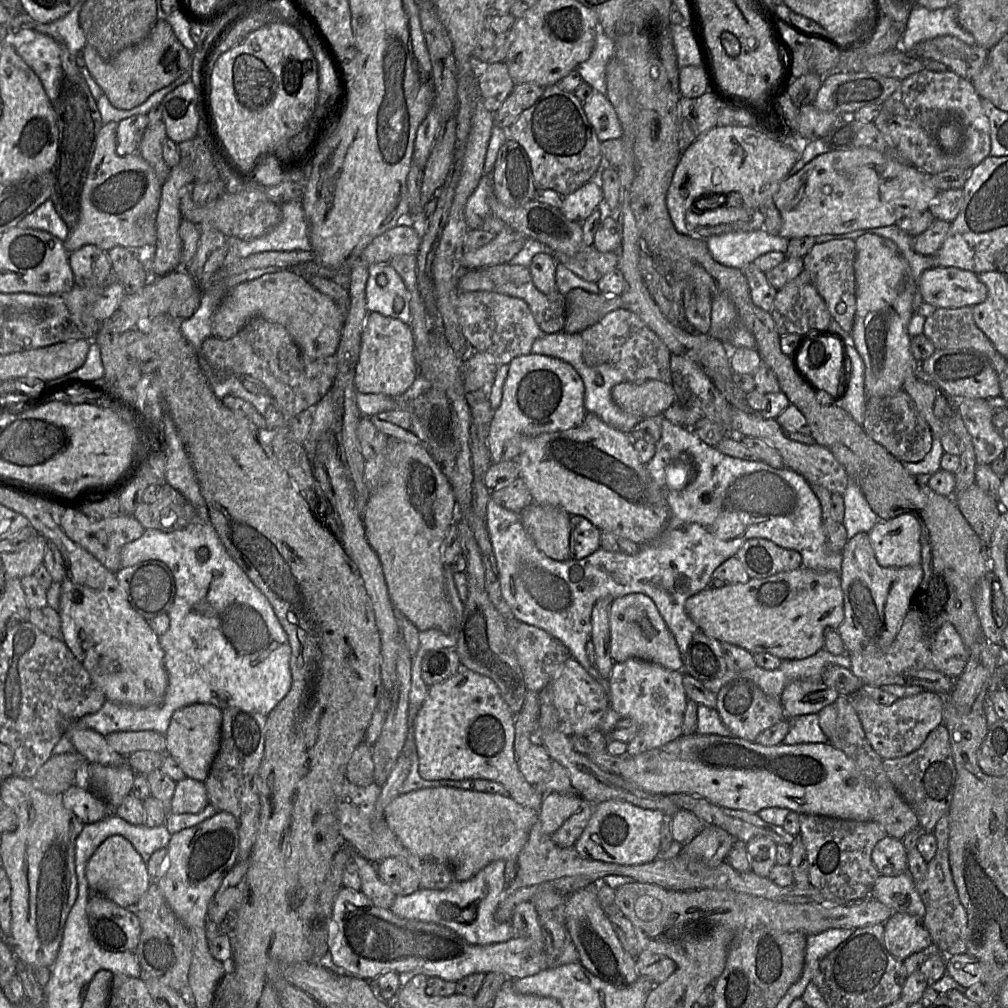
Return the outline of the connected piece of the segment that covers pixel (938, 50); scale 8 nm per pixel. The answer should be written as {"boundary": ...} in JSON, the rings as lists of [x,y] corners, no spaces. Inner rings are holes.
{"boundary":[[[939,36],[918,43],[906,54],[941,62],[950,71],[971,81],[985,65],[988,52],[977,44],[968,45],[953,36]]]}

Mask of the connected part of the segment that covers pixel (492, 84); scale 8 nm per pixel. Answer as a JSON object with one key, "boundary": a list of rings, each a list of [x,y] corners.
{"boundary":[[[504,61],[483,65],[479,70],[478,86],[481,98],[485,108],[492,113],[496,112],[501,107],[502,103],[512,93],[515,85],[516,83],[510,77],[508,67]]]}

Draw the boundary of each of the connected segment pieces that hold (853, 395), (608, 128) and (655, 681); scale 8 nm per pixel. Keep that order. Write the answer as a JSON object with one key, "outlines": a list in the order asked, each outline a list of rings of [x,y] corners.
{"outlines":[[[[851,342],[848,343],[847,350],[852,362],[852,375],[846,396],[840,405],[850,414],[857,424],[862,426],[868,399],[864,389],[864,363]]],[[[594,90],[583,109],[601,142],[622,138],[623,127],[607,95]]],[[[630,658],[615,663],[609,678],[611,707],[622,717],[636,721],[638,731],[628,743],[627,754],[636,756],[662,746],[682,735],[687,696],[683,686],[684,672],[671,671],[658,664]]]]}

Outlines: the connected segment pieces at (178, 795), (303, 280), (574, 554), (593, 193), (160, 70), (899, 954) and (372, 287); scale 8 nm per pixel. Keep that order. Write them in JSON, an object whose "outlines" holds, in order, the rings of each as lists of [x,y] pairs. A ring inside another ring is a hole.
{"outlines":[[[[184,778],[176,782],[171,803],[171,814],[197,814],[209,804],[204,782]]],[[[292,269],[265,274],[228,291],[211,317],[213,335],[230,339],[254,317],[284,326],[302,352],[312,359],[336,355],[345,320],[336,301],[315,289],[304,274]]],[[[580,515],[570,517],[570,559],[580,560],[600,548],[601,531]]],[[[592,179],[563,199],[559,210],[569,220],[583,222],[590,214],[603,207],[603,191],[598,179]]],[[[161,18],[157,19],[144,40],[123,49],[111,60],[102,59],[88,43],[81,55],[103,94],[115,108],[122,110],[139,106],[154,92],[170,85],[192,67],[192,53],[181,44],[171,25]]],[[[894,912],[884,924],[887,950],[898,960],[927,951],[932,947],[929,931],[922,919],[903,912]]],[[[388,263],[369,265],[368,272],[368,312],[377,312],[410,324],[410,294],[401,276]]]]}

